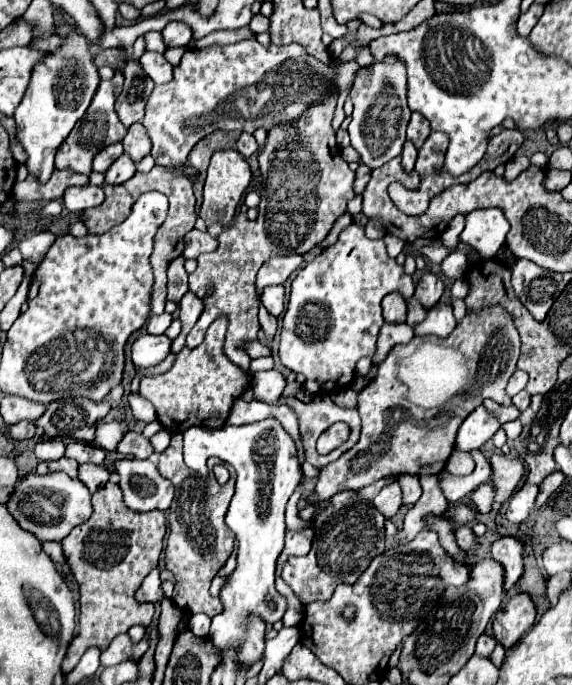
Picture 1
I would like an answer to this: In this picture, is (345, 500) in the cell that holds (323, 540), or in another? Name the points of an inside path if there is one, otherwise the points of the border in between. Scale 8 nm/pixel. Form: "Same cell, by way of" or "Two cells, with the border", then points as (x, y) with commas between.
Same cell, by way of (328, 537)

